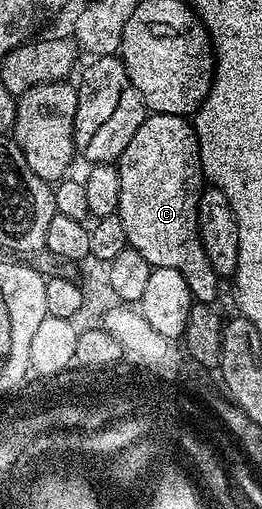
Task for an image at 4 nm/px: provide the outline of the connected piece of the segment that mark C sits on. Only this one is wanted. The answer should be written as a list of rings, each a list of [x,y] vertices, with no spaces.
[[[152,113],[145,116],[142,127],[134,131],[134,139],[122,151],[118,162],[120,178],[122,179],[122,195],[120,196],[119,217],[125,227],[127,244],[142,255],[157,269],[178,271],[182,279],[190,287],[193,298],[199,304],[212,305],[220,289],[218,278],[210,259],[206,259],[206,251],[202,247],[200,228],[196,222],[196,208],[202,192],[202,170],[200,167],[200,148],[193,122],[188,117],[178,115],[162,115]]]

